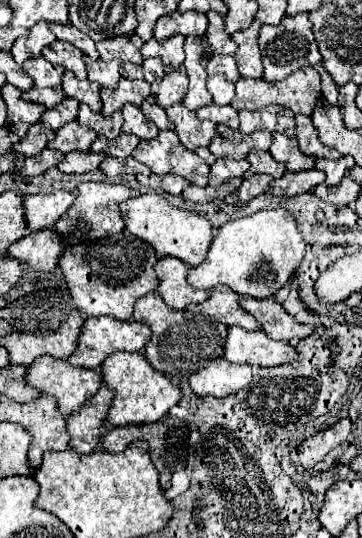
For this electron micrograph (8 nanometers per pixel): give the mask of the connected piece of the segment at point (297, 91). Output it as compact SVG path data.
M301 68L301 70L293 72L291 76L287 76L285 80L275 82L275 84L271 84L271 82L267 82L263 78L257 78L257 80L239 78L237 94L235 94L231 106L235 110L261 110L261 108L265 108L269 104L281 104L281 106L293 110L295 114L311 116L313 106L319 100L319 96L321 96L321 78L319 78L317 70L315 68Z

